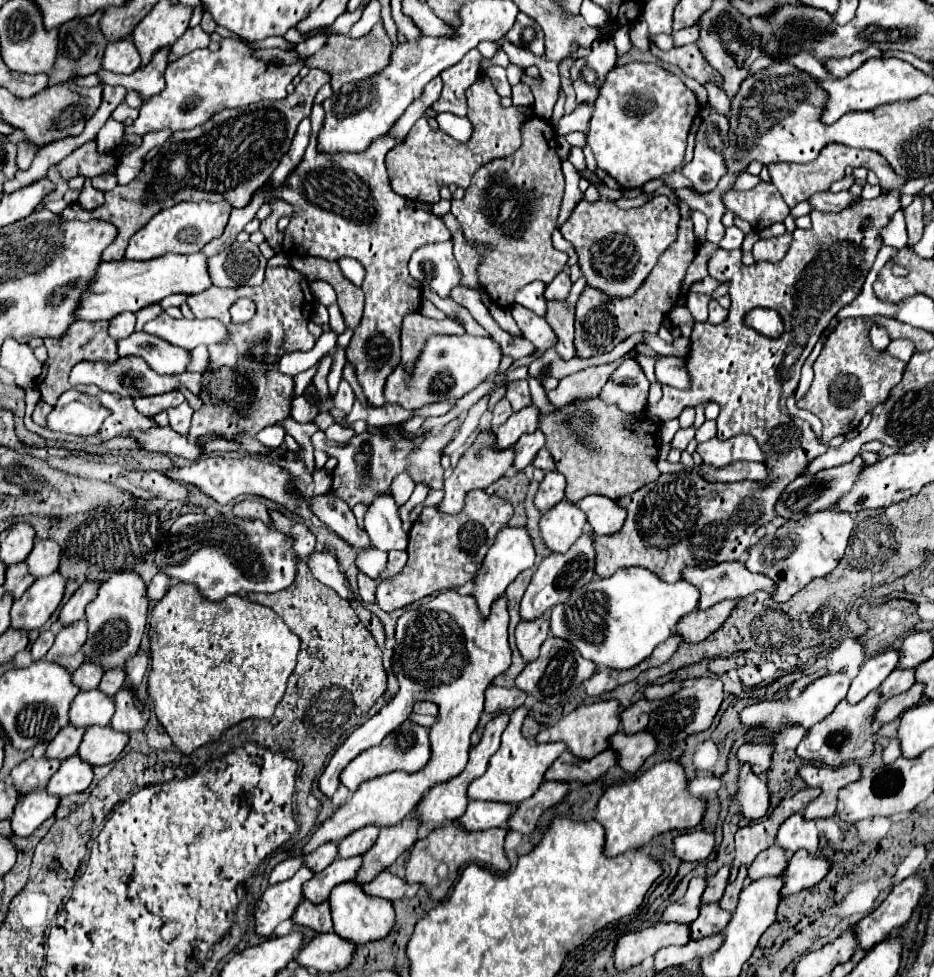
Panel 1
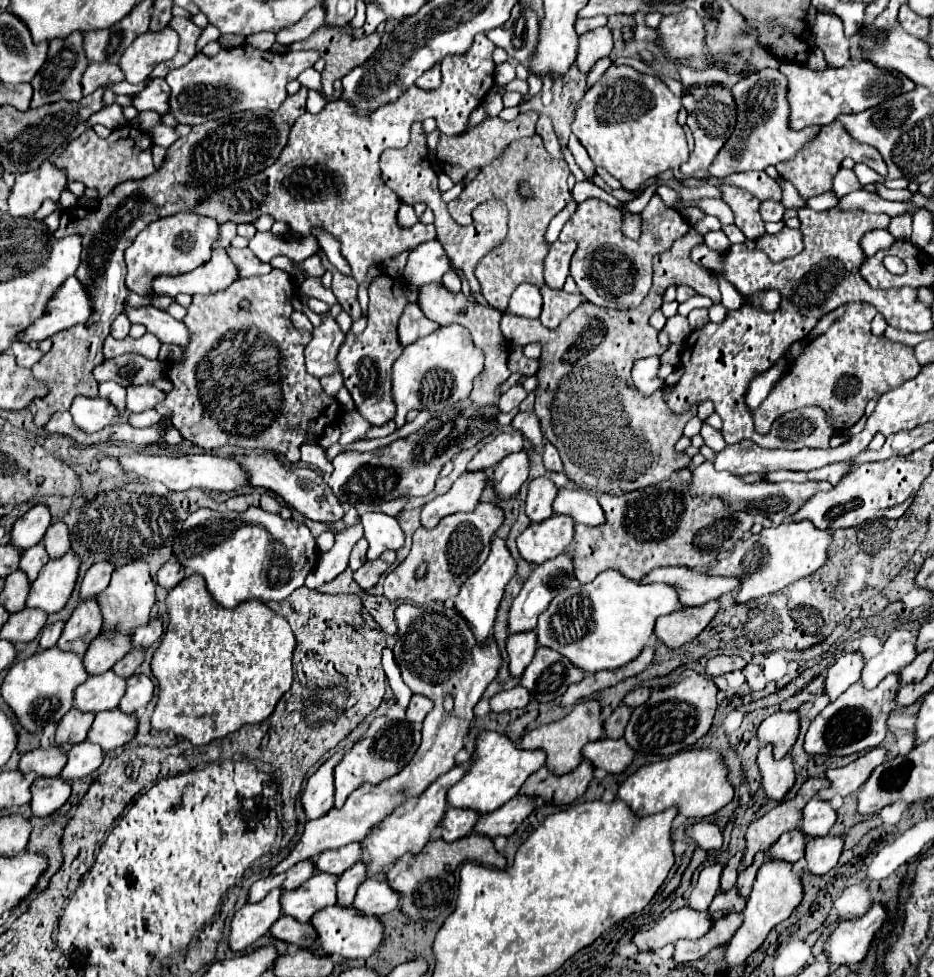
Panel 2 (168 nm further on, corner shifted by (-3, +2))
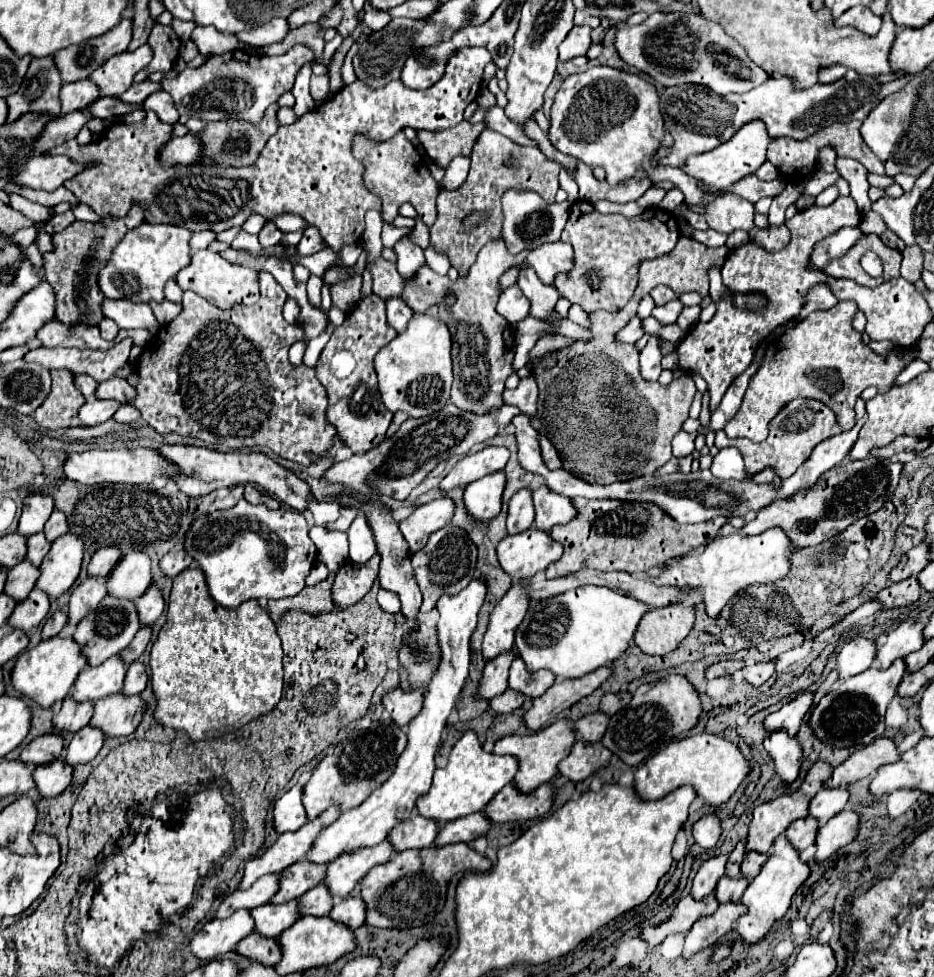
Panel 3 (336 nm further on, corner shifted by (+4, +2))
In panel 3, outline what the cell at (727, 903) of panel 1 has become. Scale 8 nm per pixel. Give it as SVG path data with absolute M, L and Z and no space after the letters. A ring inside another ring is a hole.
M747 852L745 860L741 862L741 876L747 878L747 880L753 880L759 874L759 870L761 870L761 866L763 866L765 860L767 860L767 854Z

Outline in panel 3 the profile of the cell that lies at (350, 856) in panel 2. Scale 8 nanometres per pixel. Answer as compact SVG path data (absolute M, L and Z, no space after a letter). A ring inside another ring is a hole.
M295 862L281 874L279 892L271 898L273 904L283 904L291 898L303 896L307 890L315 888L323 882L323 874L327 874L325 866L315 866L315 862Z

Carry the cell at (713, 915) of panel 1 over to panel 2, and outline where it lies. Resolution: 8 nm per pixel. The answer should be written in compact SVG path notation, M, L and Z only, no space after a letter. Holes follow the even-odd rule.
M736 888L720 890L710 904L710 916L716 918L716 916L720 916L720 914L724 916L728 912L742 912L744 906L746 906L746 898L742 898Z

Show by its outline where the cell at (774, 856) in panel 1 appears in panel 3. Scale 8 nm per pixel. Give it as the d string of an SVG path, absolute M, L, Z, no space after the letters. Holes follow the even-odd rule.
M811 816L795 820L789 828L787 828L787 840L791 842L791 846L795 846L795 850L803 852L807 846L815 844L815 834L817 834L819 822Z

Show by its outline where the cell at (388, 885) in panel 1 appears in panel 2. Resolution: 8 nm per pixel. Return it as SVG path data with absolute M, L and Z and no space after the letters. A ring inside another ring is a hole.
M370 878L358 886L352 908L368 916L382 916L398 908L398 894L394 894L394 890L386 886L386 882Z

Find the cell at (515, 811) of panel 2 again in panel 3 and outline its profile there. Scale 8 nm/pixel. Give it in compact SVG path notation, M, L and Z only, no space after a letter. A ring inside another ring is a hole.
M469 814L467 818L457 818L455 822L445 822L439 830L435 846L445 846L453 842L473 842L491 830L493 822L483 814Z

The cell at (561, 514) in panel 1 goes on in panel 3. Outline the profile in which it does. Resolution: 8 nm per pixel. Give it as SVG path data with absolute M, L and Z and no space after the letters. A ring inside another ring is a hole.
M535 526L529 530L507 536L497 546L497 556L501 568L517 580L529 580L539 570L545 570L563 554L563 546L553 542L549 532L543 532Z

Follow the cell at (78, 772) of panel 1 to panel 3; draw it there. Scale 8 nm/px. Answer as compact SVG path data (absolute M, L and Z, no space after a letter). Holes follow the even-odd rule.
M93 726L81 728L67 746L65 764L67 766L77 766L77 764L91 762L99 754L99 750L103 746L103 740L105 740L105 736L99 728L93 728Z

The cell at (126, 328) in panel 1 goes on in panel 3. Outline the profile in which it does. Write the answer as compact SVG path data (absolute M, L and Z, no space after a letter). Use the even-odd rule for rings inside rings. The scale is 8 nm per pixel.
M103 318L103 322L99 324L99 330L101 330L101 336L103 336L105 340L115 340L115 336L117 336L117 332L119 332L119 328L115 326L115 322L111 322L109 318Z

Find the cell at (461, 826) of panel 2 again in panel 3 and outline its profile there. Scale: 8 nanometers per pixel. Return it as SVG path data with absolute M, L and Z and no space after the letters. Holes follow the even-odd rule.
M411 816L411 818L399 822L399 826L395 826L389 832L389 840L391 840L395 852L403 852L403 850L411 850L411 848L419 850L419 848L433 846L437 832L439 832L439 824L435 820Z

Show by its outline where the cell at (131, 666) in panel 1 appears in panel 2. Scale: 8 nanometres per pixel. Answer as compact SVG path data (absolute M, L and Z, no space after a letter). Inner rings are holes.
M154 616L154 618L148 620L148 624L144 624L144 626L140 626L140 628L134 630L132 642L140 642L140 646L148 648L160 636L162 636L162 618L160 616Z

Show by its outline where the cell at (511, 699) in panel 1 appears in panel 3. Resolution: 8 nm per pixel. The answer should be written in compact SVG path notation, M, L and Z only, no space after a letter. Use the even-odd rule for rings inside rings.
M507 688L503 694L491 698L489 706L493 708L495 714L509 714L509 712L521 708L523 702L525 702L525 696L523 696L523 694L519 694L519 692L515 692L515 690Z

